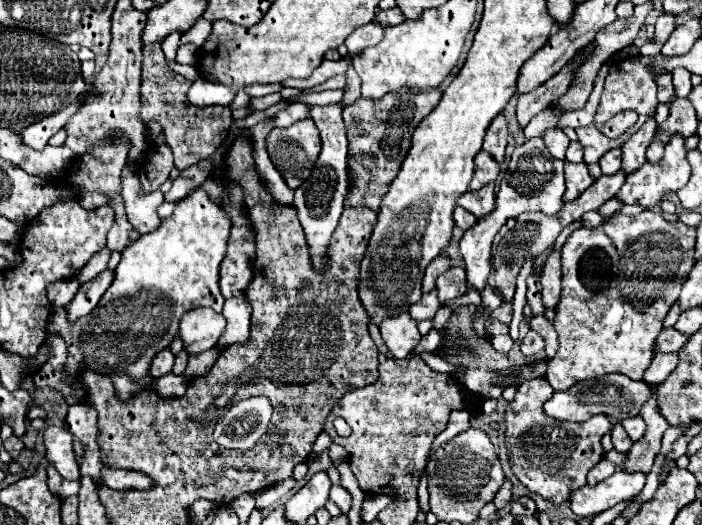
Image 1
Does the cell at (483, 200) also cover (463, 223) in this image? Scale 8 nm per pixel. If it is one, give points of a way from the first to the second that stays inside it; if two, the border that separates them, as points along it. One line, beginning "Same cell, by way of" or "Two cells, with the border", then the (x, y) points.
Two cells, with the border (457, 206), (463, 207), (464, 209), (466, 209), (466, 211), (469, 211), (470, 213), (472, 213), (472, 215), (475, 215), (478, 218)

